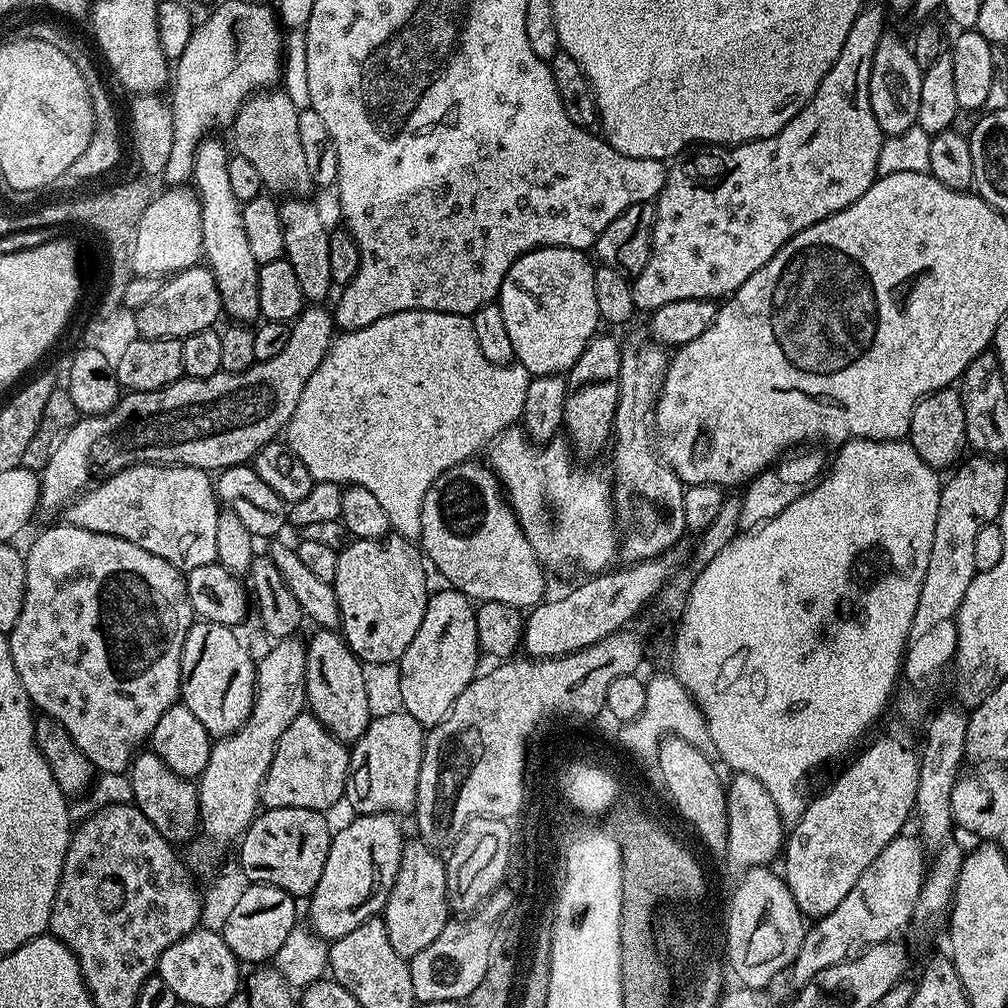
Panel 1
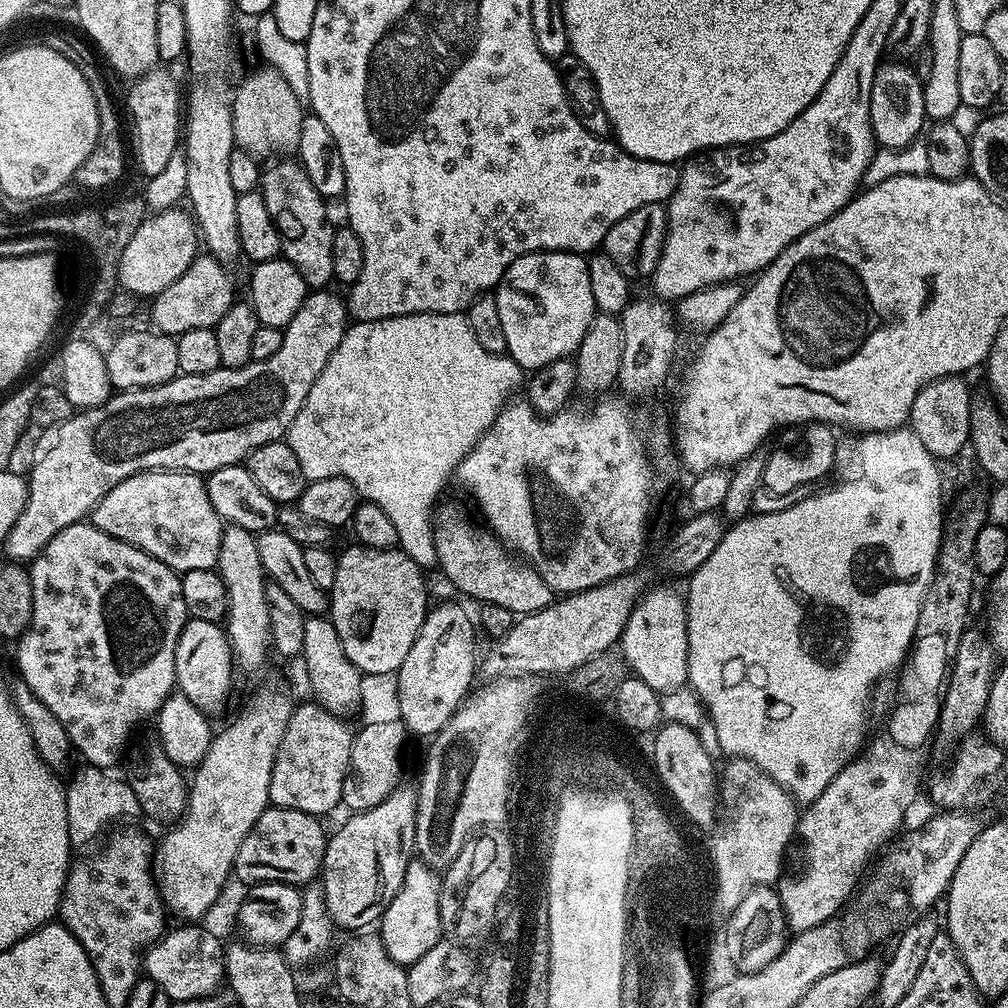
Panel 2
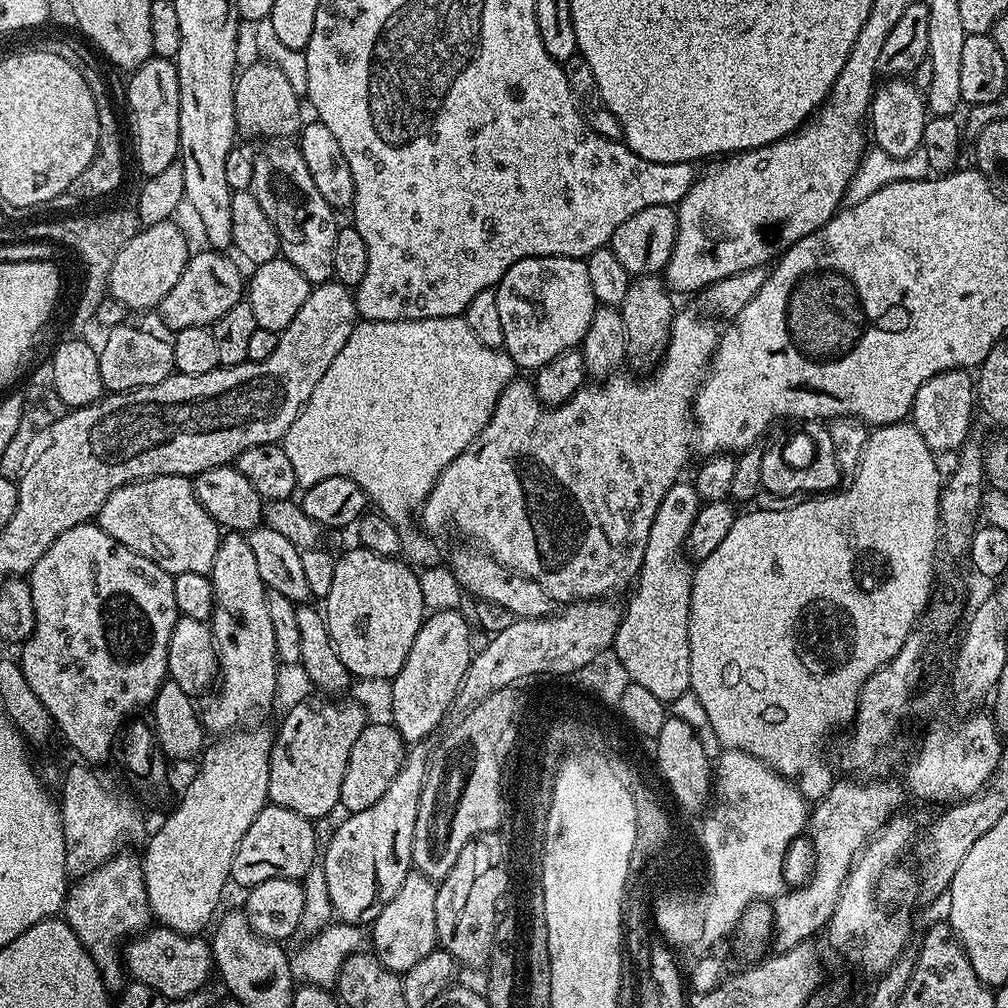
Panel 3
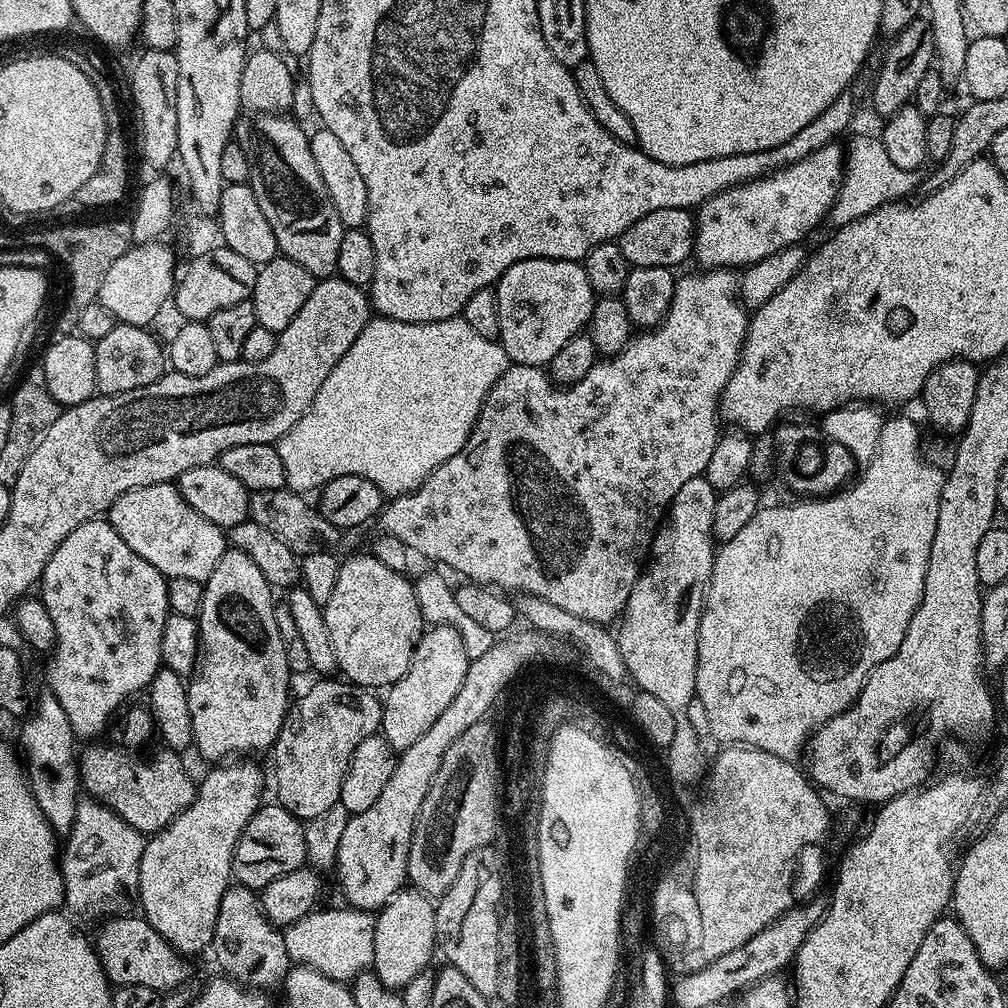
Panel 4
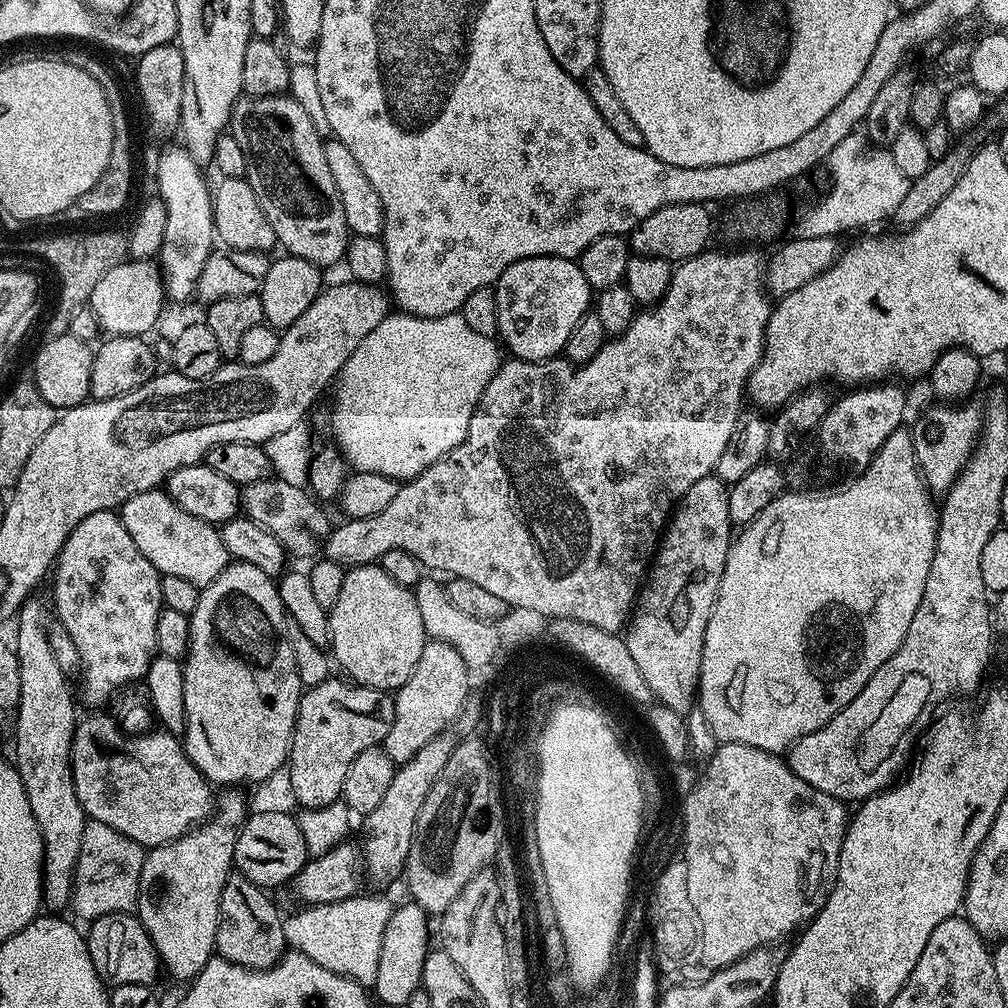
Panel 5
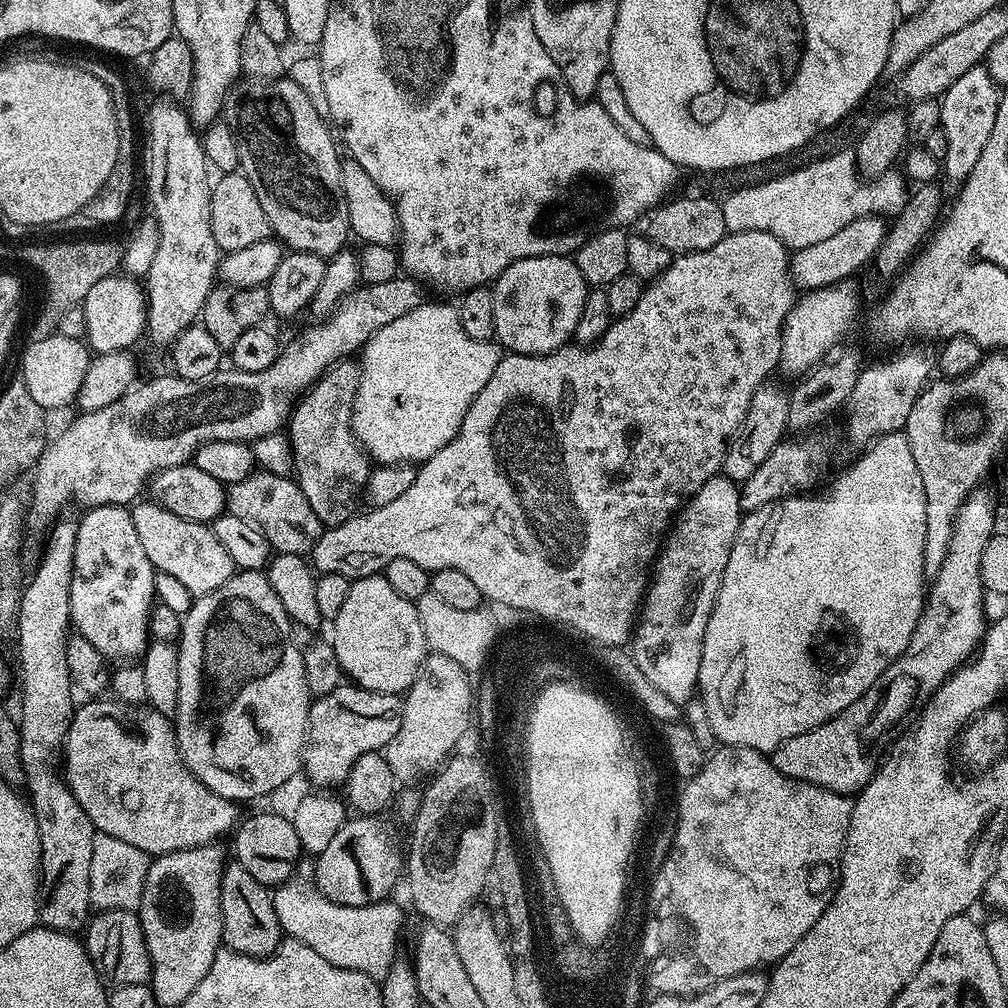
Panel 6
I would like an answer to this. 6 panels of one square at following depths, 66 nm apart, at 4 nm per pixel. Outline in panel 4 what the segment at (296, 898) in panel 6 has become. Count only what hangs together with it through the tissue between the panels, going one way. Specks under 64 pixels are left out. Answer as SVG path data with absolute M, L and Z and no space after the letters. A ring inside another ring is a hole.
M321 907L283 929L286 954L293 965L313 968L318 974L326 974L326 978L341 982L351 982L371 969L376 916L361 908L343 907Z

